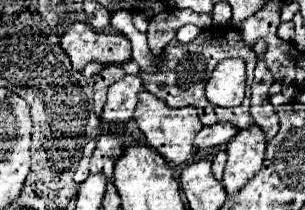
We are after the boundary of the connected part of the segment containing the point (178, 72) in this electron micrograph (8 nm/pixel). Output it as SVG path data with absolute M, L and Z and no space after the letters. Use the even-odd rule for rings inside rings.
M210 27L204 29L192 43L180 43L180 41L170 41L164 49L162 61L160 61L160 69L156 73L146 73L140 71L142 83L146 87L146 91L150 91L152 95L156 95L158 99L162 99L164 103L168 103L170 107L182 107L182 105L192 105L200 111L200 121L202 125L216 125L216 123L230 123L236 129L246 129L252 123L252 115L250 114L250 90L254 78L254 69L257 63L257 56L253 49L248 47L240 35L238 29L234 27ZM228 57L243 58L246 63L246 96L241 105L232 107L232 109L224 109L224 107L216 107L212 105L206 95L204 95L204 85L212 73L212 69L218 65L218 61L228 59Z

